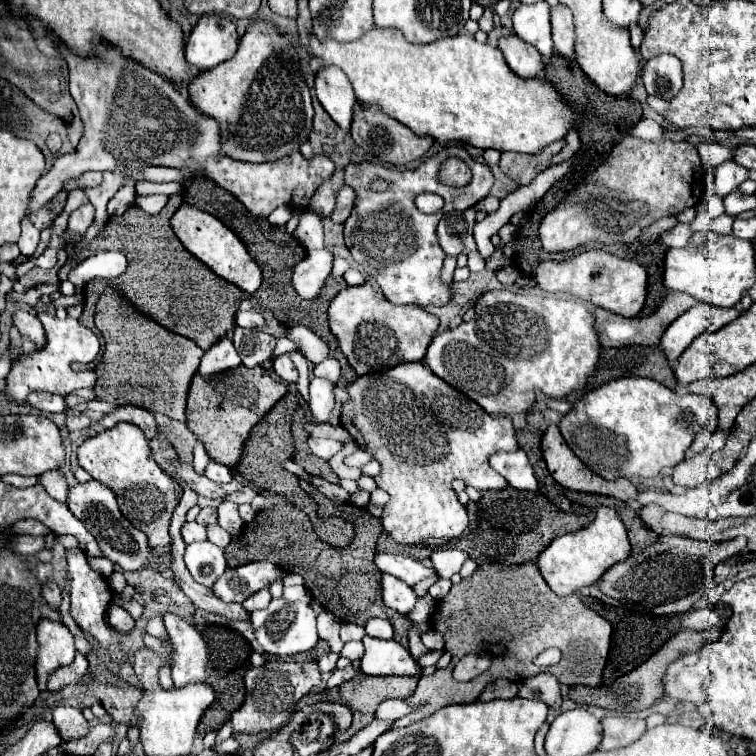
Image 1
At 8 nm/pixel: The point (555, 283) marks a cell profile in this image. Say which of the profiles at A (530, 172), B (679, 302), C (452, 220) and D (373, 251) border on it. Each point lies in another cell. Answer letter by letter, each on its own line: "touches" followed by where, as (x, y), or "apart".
A: apart
B: touches (616, 313)
C: apart
D: apart

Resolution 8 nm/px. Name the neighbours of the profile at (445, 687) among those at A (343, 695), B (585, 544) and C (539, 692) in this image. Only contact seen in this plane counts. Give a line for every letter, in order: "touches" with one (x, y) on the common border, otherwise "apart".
A: touches (415, 688)
B: touches (549, 585)
C: touches (540, 673)

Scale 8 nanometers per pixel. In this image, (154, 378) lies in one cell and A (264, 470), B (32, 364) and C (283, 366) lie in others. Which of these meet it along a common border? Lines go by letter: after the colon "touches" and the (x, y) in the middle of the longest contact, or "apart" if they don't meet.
A: apart
B: touches (96, 378)
C: apart

